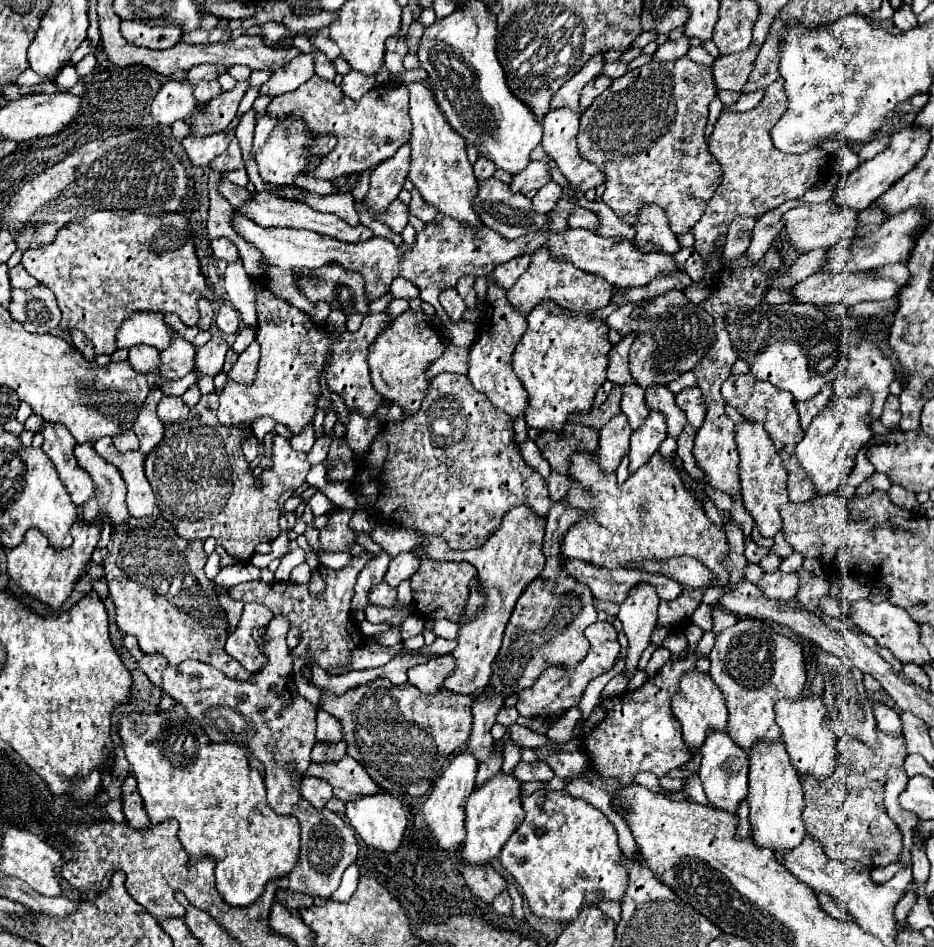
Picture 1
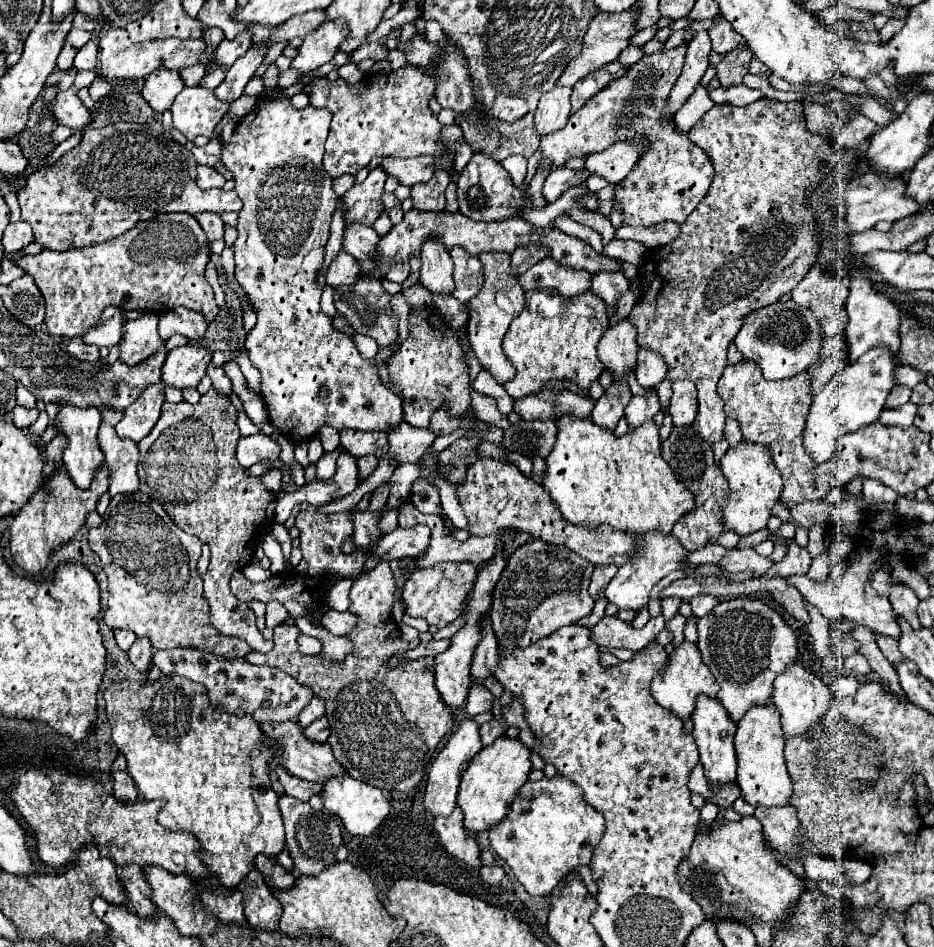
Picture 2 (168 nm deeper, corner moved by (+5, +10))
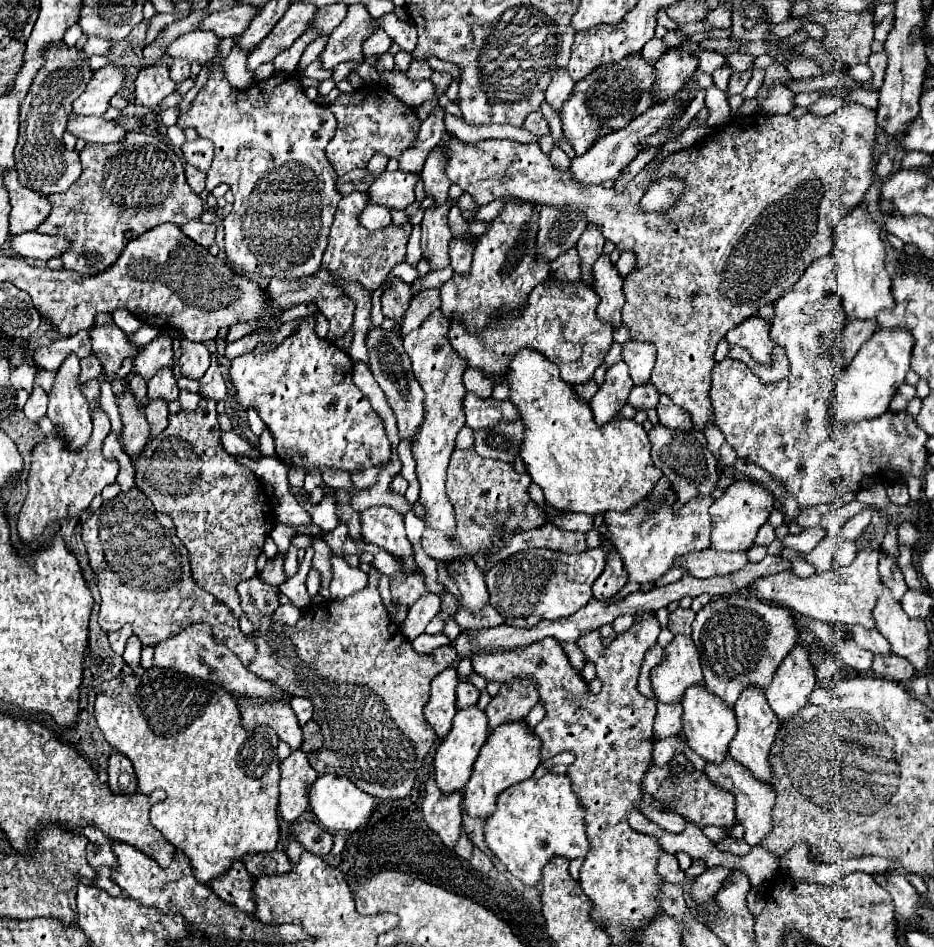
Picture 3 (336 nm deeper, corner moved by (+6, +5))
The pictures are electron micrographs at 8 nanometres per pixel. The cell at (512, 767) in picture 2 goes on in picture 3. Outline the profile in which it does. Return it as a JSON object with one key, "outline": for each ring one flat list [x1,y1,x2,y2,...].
{"outline":[[513,722,513,724,501,724,497,730,493,730,483,744,475,764,473,764,473,774,463,788,463,810,471,818,487,818,497,810,497,796,507,790,513,784,519,784,527,778,533,776,535,768,539,766,539,746,541,742,533,732,525,726,525,722]]}

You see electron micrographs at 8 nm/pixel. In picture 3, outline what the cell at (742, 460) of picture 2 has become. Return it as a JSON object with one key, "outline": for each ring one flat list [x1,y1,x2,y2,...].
{"outline":[[733,478,733,482,725,488,723,496,717,498,711,506,711,520,713,520,711,548,725,550,725,552,749,550,753,546,757,530,769,520,773,504,775,504,775,498,771,496,771,492,767,492,755,480]]}

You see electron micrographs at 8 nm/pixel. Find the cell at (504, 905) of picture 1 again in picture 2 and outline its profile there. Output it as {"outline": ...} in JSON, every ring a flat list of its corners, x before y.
{"outline":[[482,865,480,875,482,875,482,879,484,879,486,883,498,885,498,883,502,881,502,877,504,877,504,871,502,871,500,865]]}

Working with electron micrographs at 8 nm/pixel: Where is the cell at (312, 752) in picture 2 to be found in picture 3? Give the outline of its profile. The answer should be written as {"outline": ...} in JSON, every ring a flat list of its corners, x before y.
{"outline":[[247,698,239,700,239,710,243,716,243,726,255,728,259,724,271,726,277,736,291,746,291,752,301,750,303,732,297,722,297,716,293,714,291,706,287,702,251,702]]}

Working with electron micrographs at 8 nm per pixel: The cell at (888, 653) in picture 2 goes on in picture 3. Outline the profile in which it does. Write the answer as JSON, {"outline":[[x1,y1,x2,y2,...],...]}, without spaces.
{"outline":[[853,626,851,632,853,632,853,640,861,648,865,648,865,650,869,650,873,654,891,654,889,642,877,630,865,630,863,626]]}

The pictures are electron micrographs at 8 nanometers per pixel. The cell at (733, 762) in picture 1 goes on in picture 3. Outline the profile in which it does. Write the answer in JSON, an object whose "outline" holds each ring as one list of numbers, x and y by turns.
{"outline":[[705,686,689,688,685,692,685,698,681,704,683,704,683,734,689,742,689,746,703,760,707,760,711,764,721,764,727,756,729,742,733,740,733,736,737,732,737,720,735,720,733,710,723,706,723,702,715,694,711,694]]}

